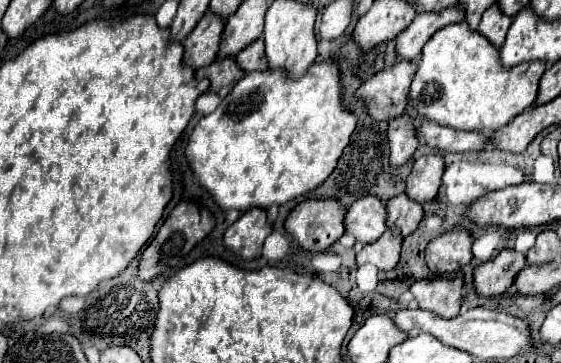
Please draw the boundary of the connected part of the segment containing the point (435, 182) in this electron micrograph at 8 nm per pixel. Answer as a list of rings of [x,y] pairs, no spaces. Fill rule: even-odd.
[[[431,153],[431,155],[419,157],[407,179],[405,193],[419,203],[427,203],[427,201],[435,199],[435,195],[441,187],[443,171],[445,171],[445,161],[443,161],[441,153]]]

